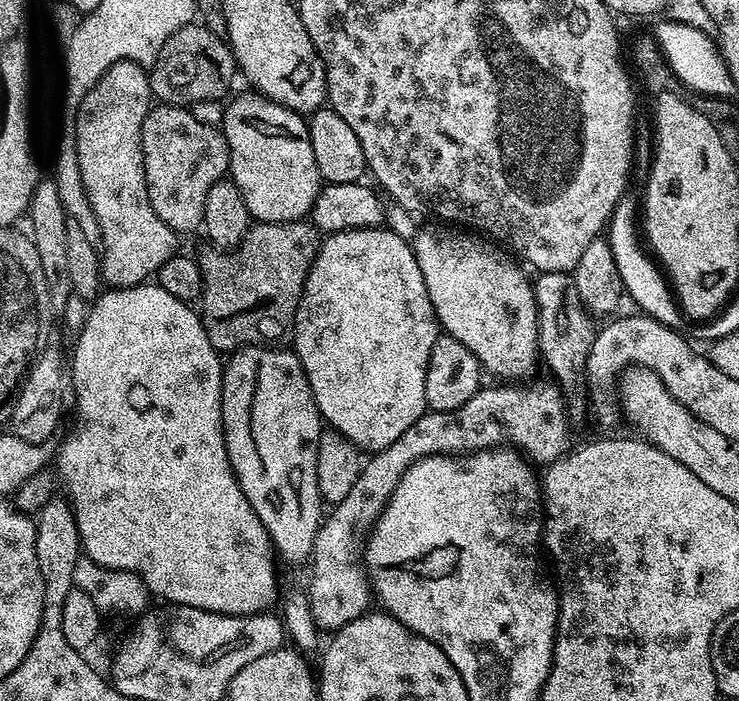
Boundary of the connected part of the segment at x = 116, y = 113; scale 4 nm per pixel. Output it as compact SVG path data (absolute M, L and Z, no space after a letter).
M119 60L98 78L98 82L90 90L75 109L76 149L78 150L78 167L82 170L82 186L88 195L90 206L98 218L100 238L98 241L100 274L105 285L112 288L133 288L155 277L160 268L171 256L177 255L177 233L173 232L158 214L154 214L154 206L150 206L150 198L146 190L146 174L144 173L144 155L142 154L142 122L153 103L151 86L148 84L149 73L145 65L136 64L133 60Z

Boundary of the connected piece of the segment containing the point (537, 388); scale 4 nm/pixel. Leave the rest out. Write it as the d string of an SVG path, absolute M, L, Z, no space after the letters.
M500 382L495 385L497 388L488 388L488 386L481 387L480 391L468 399L465 404L458 406L458 410L446 410L445 412L433 412L431 410L425 411L423 416L418 418L418 422L414 422L414 426L410 426L410 430L406 430L406 434L402 434L402 438L398 438L395 442L390 442L390 446L386 446L380 452L373 452L363 461L360 473L358 474L358 482L354 482L354 486L350 489L350 494L346 494L346 498L342 498L342 502L338 502L331 509L332 512L323 517L320 525L320 531L316 533L316 541L312 547L314 553L314 559L312 564L312 581L306 584L306 591L308 593L308 607L312 609L312 616L316 619L317 628L323 630L328 634L335 634L339 628L346 626L350 622L354 622L354 618L363 616L365 612L369 611L370 605L373 603L374 593L370 587L370 581L368 579L368 573L365 565L362 563L362 542L367 541L369 532L372 531L374 525L376 525L376 519L382 514L382 510L388 505L388 499L392 497L392 492L398 486L398 482L402 478L402 474L406 474L406 470L416 460L421 460L427 456L443 456L445 454L471 454L473 452L484 452L488 448L500 448L501 446L507 446L509 449L515 450L517 453L523 454L533 465L547 466L552 464L559 456L564 455L569 451L570 443L568 439L571 438L572 432L568 429L568 423L570 423L569 417L566 415L566 405L564 403L564 397L555 383L549 382L549 384L532 384L528 385L528 382Z

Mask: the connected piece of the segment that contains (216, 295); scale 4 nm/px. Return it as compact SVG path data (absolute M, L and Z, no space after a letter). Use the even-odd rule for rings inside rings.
M307 219L291 224L253 223L235 250L209 250L198 256L204 290L200 293L198 311L204 322L206 338L221 354L231 354L253 346L280 346L293 339L296 311L302 298L306 274L322 243L321 233Z

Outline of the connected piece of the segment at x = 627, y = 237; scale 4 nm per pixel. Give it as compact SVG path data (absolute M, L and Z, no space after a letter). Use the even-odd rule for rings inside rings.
M631 194L621 196L616 203L616 209L612 212L611 220L606 225L606 239L614 250L614 262L618 262L618 274L622 274L627 299L629 301L632 299L640 307L637 309L643 315L654 318L659 324L664 324L668 328L679 329L680 320L682 321L680 305L665 273L658 267L657 261L642 247L642 240L638 235L637 197L635 200ZM640 244L642 249L640 249Z

